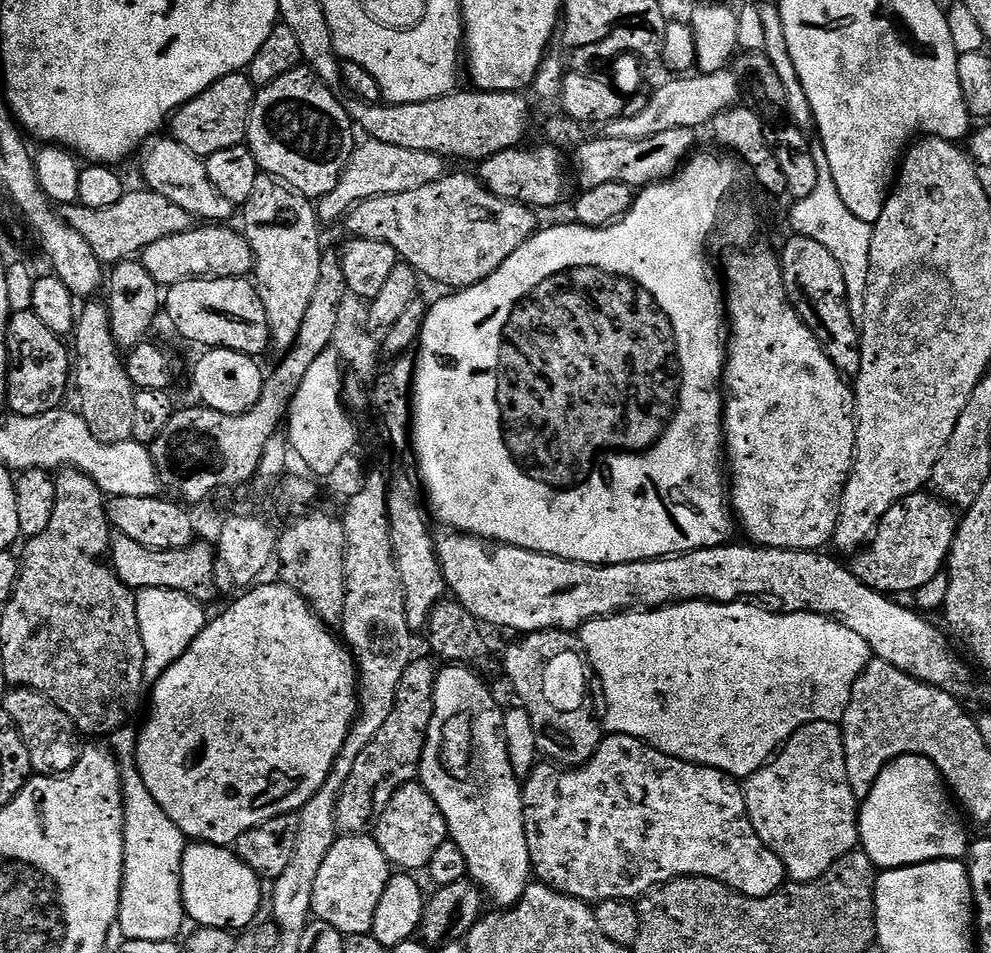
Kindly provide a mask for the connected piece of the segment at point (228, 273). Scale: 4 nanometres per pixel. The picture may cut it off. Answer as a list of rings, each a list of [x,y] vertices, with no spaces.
[[[204,222],[199,226],[186,229],[182,234],[170,234],[170,238],[158,238],[158,242],[150,242],[150,246],[146,246],[140,253],[139,262],[142,266],[146,266],[150,278],[154,278],[154,282],[158,282],[165,289],[173,288],[178,282],[187,280],[247,277],[254,268],[250,242],[237,229],[235,232],[234,229],[228,227],[232,226],[225,226],[220,222]]]

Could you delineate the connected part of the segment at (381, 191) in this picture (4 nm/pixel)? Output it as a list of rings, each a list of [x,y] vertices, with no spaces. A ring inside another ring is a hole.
[[[365,139],[357,143],[352,151],[350,162],[340,176],[338,186],[330,190],[316,204],[316,214],[321,225],[328,226],[335,220],[343,221],[352,207],[375,196],[389,196],[406,190],[418,190],[422,186],[430,186],[430,182],[438,182],[446,174],[445,157],[437,152],[426,150],[405,150],[403,146],[389,146],[387,142]]]

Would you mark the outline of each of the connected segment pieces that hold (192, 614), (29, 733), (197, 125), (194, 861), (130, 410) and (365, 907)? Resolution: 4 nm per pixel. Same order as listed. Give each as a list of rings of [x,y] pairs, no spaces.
[[[142,588],[136,592],[136,613],[138,626],[142,630],[142,646],[146,650],[145,677],[149,681],[156,681],[198,638],[198,634],[205,626],[205,605],[199,600],[190,598],[178,590],[165,588]]]
[[[13,687],[2,700],[6,714],[16,724],[20,737],[24,740],[30,754],[32,771],[36,774],[63,774],[80,760],[82,751],[81,737],[76,731],[74,722],[46,694],[36,692],[33,688]]]
[[[238,72],[214,82],[202,94],[198,94],[198,98],[176,109],[170,120],[171,139],[201,158],[218,154],[218,150],[230,150],[230,146],[244,144],[248,138],[248,115],[252,113],[257,91],[247,75]]]
[[[192,842],[185,847],[182,858],[182,902],[193,925],[202,928],[244,930],[257,923],[260,899],[266,892],[260,889],[261,877],[246,862],[242,862],[231,847],[223,844]]]
[[[92,298],[85,304],[88,305],[79,309],[70,337],[74,353],[74,392],[80,395],[78,411],[94,438],[107,444],[126,442],[134,434],[134,398],[138,389],[128,376],[122,350],[112,334],[107,303]]]
[[[341,835],[330,854],[326,854],[326,862],[322,862],[322,870],[318,870],[318,879],[314,882],[312,910],[315,919],[324,920],[348,934],[367,933],[374,910],[378,910],[382,890],[388,885],[389,875],[386,854],[371,835]]]

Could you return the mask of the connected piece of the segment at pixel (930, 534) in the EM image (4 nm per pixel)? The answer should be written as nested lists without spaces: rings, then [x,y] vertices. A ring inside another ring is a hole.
[[[928,490],[902,498],[890,506],[868,543],[851,557],[852,573],[866,586],[885,594],[916,592],[926,587],[945,571],[958,527],[955,514],[953,505]]]

